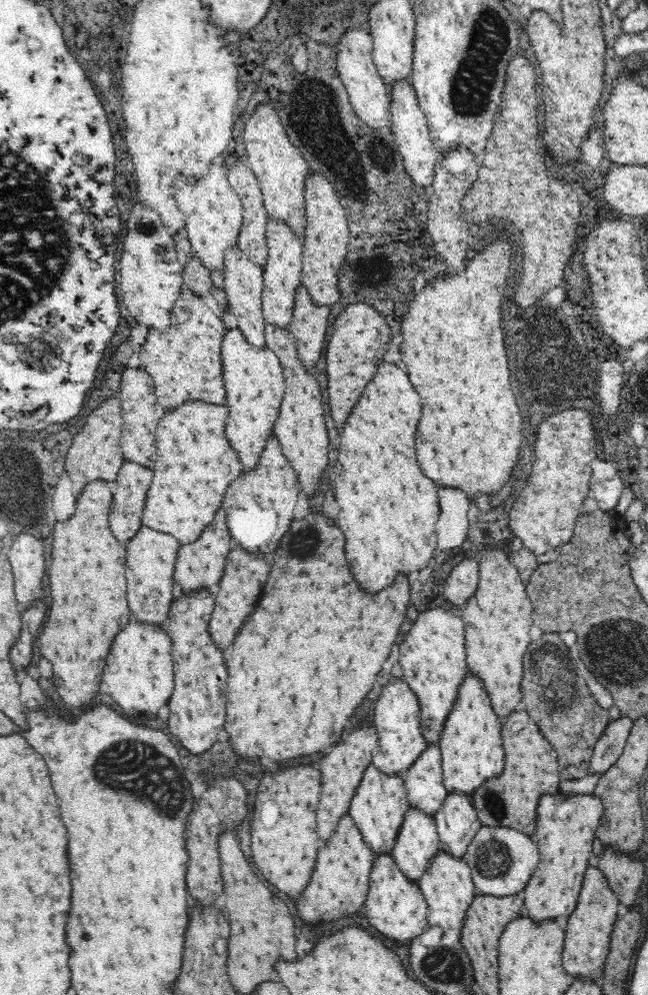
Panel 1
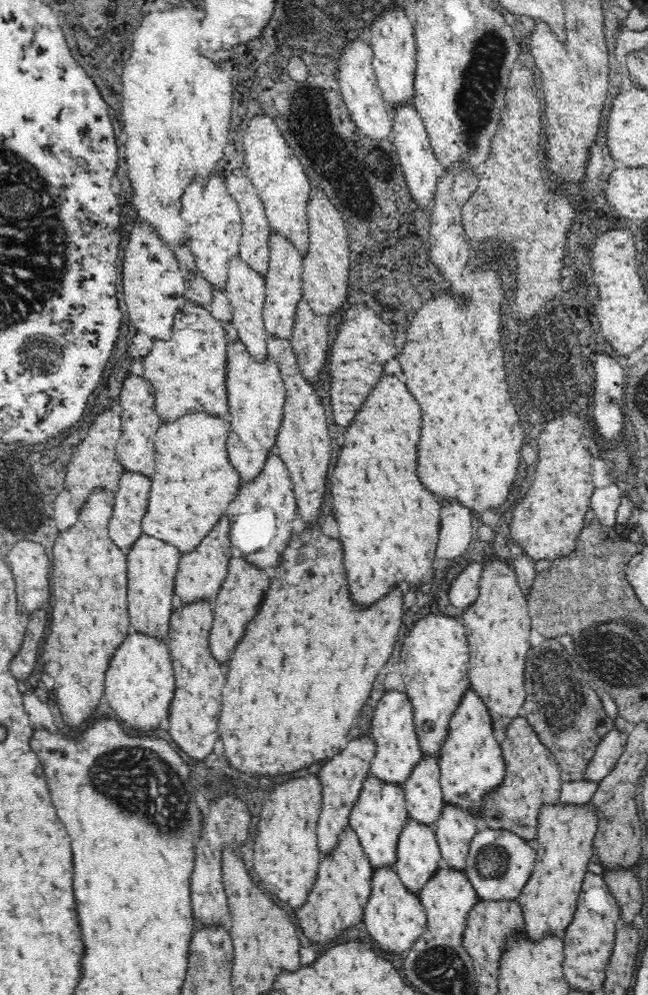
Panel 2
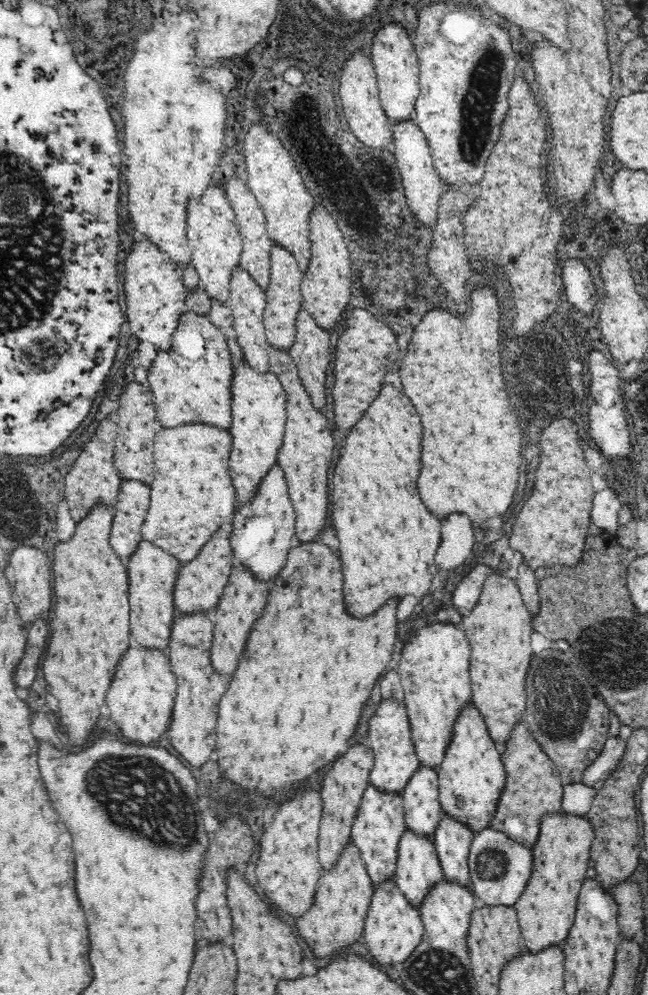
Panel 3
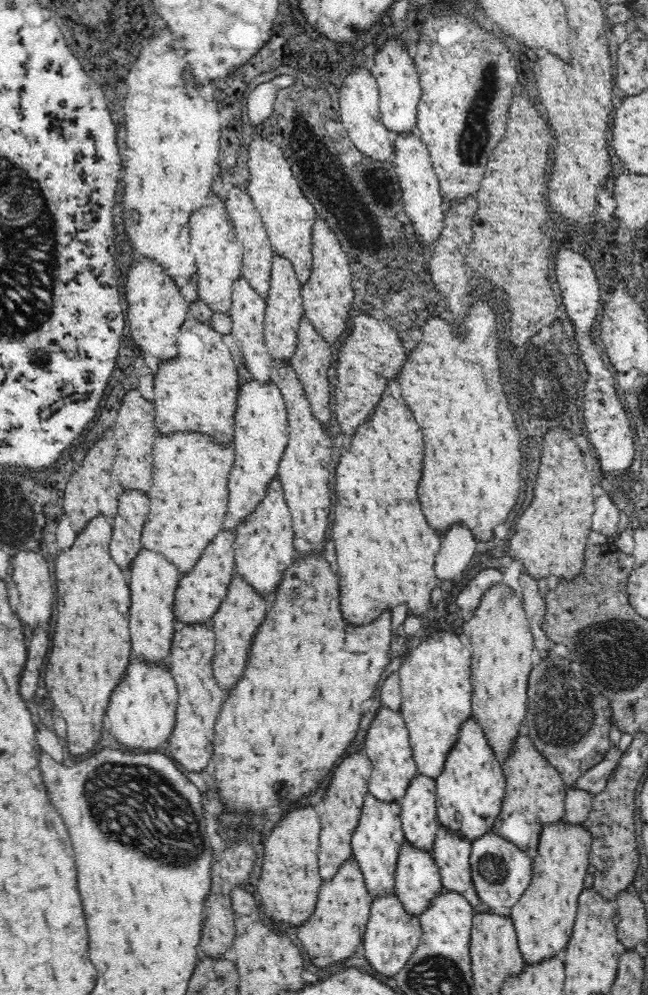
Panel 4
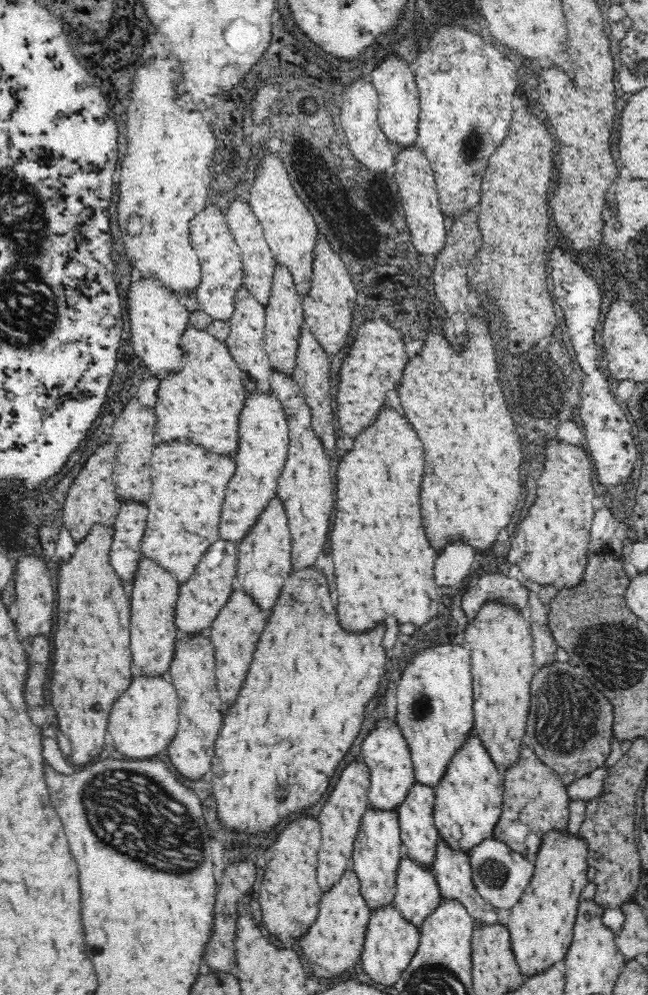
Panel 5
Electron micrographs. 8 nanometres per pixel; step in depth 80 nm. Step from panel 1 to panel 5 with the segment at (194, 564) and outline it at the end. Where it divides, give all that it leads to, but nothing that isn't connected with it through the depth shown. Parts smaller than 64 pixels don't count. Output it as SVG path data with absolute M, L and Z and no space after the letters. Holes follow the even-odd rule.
M216 540L188 580L179 583L175 604L175 625L183 632L208 631L209 624L218 616L219 610L226 604L236 583L237 543L230 540Z

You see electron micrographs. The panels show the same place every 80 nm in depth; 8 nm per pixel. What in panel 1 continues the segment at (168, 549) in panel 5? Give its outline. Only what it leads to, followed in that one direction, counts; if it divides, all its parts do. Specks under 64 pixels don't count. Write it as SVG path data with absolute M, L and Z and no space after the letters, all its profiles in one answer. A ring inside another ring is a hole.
M186 400L174 410L168 410L158 422L154 480L146 496L142 522L170 532L180 544L198 538L222 502L226 486L243 471L240 453L226 436L226 416L226 404Z

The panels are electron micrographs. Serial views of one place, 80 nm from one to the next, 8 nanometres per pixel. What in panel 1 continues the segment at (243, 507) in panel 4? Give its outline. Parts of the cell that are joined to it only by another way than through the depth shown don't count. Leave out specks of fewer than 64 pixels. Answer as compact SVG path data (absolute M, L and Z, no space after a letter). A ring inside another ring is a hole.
M240 327L227 328L221 340L221 361L223 366L223 383L226 388L226 402L228 402L228 418L226 418L226 432L232 442L232 447L240 453L243 470L251 469L258 460L262 447L266 445L266 438L272 433L275 419L278 418L278 410L285 391L285 370L281 365L278 355L266 344L254 348L248 344L246 335Z

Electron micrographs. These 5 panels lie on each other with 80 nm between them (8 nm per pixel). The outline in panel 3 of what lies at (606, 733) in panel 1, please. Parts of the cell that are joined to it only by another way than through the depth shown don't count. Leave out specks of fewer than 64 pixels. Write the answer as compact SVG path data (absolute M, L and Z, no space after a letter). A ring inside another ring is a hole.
M609 736L601 748L600 754L583 772L581 782L599 789L610 773L618 766L627 742L620 736Z

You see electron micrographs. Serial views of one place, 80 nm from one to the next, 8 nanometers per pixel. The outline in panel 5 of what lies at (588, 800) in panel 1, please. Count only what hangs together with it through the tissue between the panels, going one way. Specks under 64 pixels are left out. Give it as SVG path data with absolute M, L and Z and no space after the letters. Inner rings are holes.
M552 829L542 837L539 851L533 857L533 877L521 900L511 909L507 923L514 955L524 976L542 972L554 963L562 964L573 939L578 901L588 883L587 852L588 841L580 834Z

